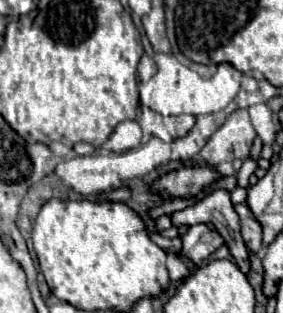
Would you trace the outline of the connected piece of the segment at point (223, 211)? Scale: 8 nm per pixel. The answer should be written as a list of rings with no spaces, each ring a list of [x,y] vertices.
[[[214,189],[210,195],[206,195],[202,201],[176,211],[172,217],[172,225],[198,225],[198,223],[212,223],[216,231],[224,237],[224,243],[228,245],[236,265],[248,273],[250,261],[248,261],[248,249],[244,245],[242,233],[240,233],[240,217],[234,211],[234,205],[230,201],[230,191],[226,189]]]

